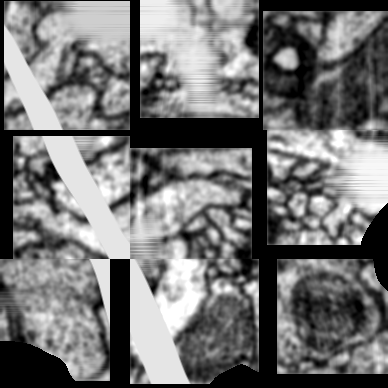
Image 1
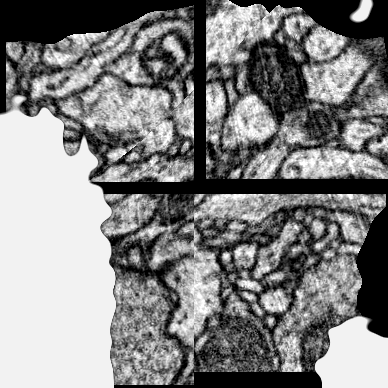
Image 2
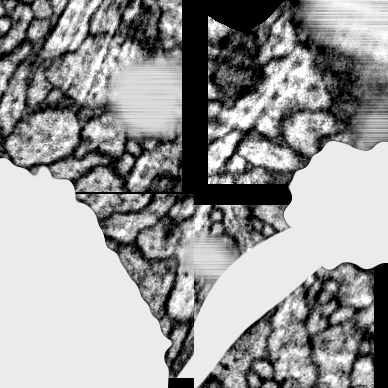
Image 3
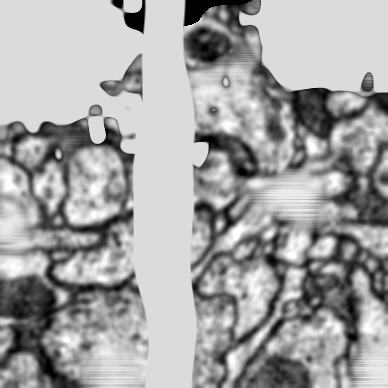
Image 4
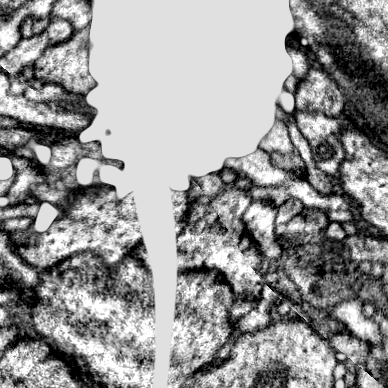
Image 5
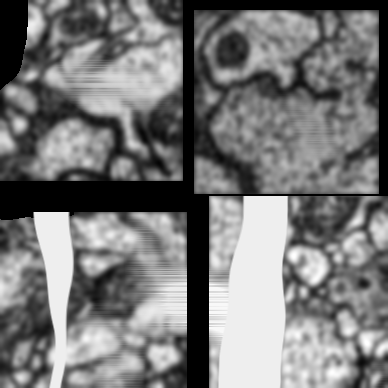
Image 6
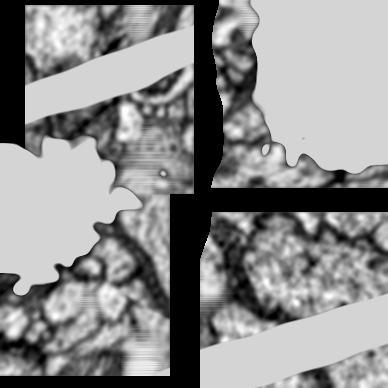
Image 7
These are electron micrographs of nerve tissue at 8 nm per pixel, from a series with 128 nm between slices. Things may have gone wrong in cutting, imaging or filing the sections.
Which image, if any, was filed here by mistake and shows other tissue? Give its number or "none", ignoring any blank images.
none

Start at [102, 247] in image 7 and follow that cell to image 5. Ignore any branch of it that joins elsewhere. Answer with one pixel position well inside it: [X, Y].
[320, 94]

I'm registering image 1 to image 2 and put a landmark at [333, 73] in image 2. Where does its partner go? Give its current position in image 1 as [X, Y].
[334, 42]

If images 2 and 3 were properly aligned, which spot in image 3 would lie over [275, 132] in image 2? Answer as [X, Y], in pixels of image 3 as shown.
[242, 126]

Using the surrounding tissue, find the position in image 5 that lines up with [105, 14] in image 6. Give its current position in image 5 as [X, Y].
[22, 18]

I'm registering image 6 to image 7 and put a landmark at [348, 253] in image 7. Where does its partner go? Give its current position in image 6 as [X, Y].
[311, 96]

